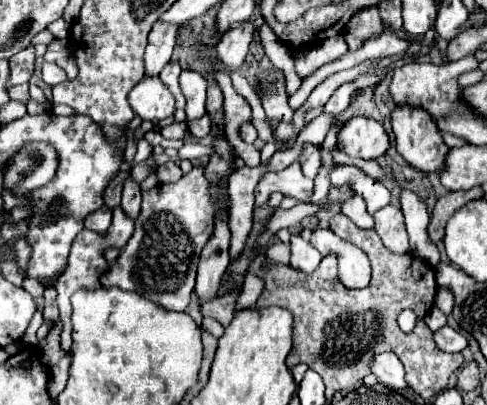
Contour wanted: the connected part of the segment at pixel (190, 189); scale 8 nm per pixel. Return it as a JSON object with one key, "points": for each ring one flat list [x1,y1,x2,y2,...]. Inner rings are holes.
{"points":[[204,165,192,167,192,171,182,175,176,183,162,183,144,191,142,209,136,217,136,231,120,251,116,263,102,273,100,283,104,287,142,293,170,311,184,311,194,291,200,251,210,241,218,211,224,207,226,203,218,203,218,197,210,195,210,181,204,175]]}

